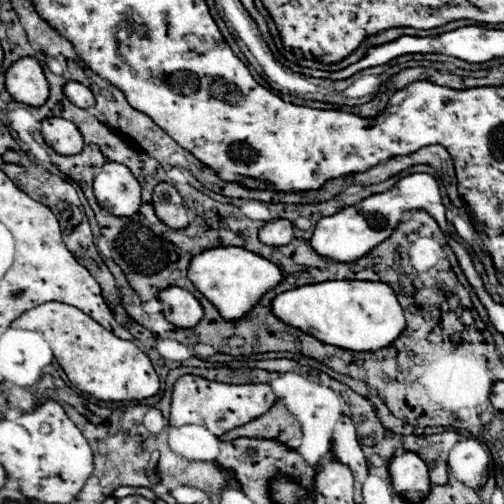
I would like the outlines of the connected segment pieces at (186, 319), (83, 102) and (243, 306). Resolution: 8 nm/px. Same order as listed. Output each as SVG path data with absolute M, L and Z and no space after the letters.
M168 287L168 289L160 291L158 299L160 299L162 307L164 307L162 309L164 317L172 325L176 325L178 329L192 329L204 317L200 301L186 289Z
M68 81L66 87L64 87L64 95L76 105L76 107L82 107L82 109L88 109L88 107L94 107L94 95L88 87L84 87L82 83L76 83L76 81Z
M218 247L196 255L190 263L188 277L192 279L196 289L216 305L224 319L240 319L260 301L266 291L282 281L282 271L268 259L246 249Z

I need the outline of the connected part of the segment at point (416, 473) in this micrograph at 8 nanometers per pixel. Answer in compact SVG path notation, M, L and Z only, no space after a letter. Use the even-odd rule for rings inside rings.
M404 451L390 461L390 481L394 491L408 503L420 503L430 493L426 463L412 451Z

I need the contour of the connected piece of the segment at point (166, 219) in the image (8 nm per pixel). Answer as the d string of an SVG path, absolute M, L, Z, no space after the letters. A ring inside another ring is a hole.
M158 183L152 193L152 205L156 209L156 215L162 223L166 223L172 229L186 229L190 219L188 219L188 209L184 205L184 199L176 191L174 185L170 183Z

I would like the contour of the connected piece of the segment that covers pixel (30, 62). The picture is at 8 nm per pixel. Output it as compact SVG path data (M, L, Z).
M22 57L6 71L6 89L16 101L32 107L44 105L50 95L44 69L34 57Z

